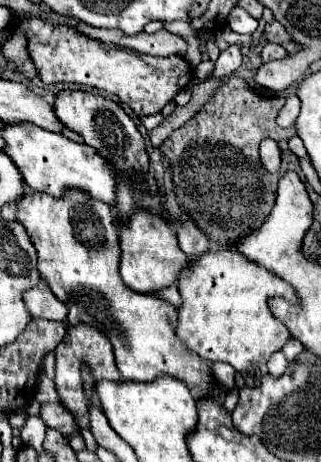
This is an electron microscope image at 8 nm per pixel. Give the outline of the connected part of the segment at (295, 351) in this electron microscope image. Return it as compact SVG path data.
M290 339L290 343L286 343L282 349L282 353L286 355L288 361L298 361L302 351L304 351L304 347L302 347L302 343L296 343L296 339Z

